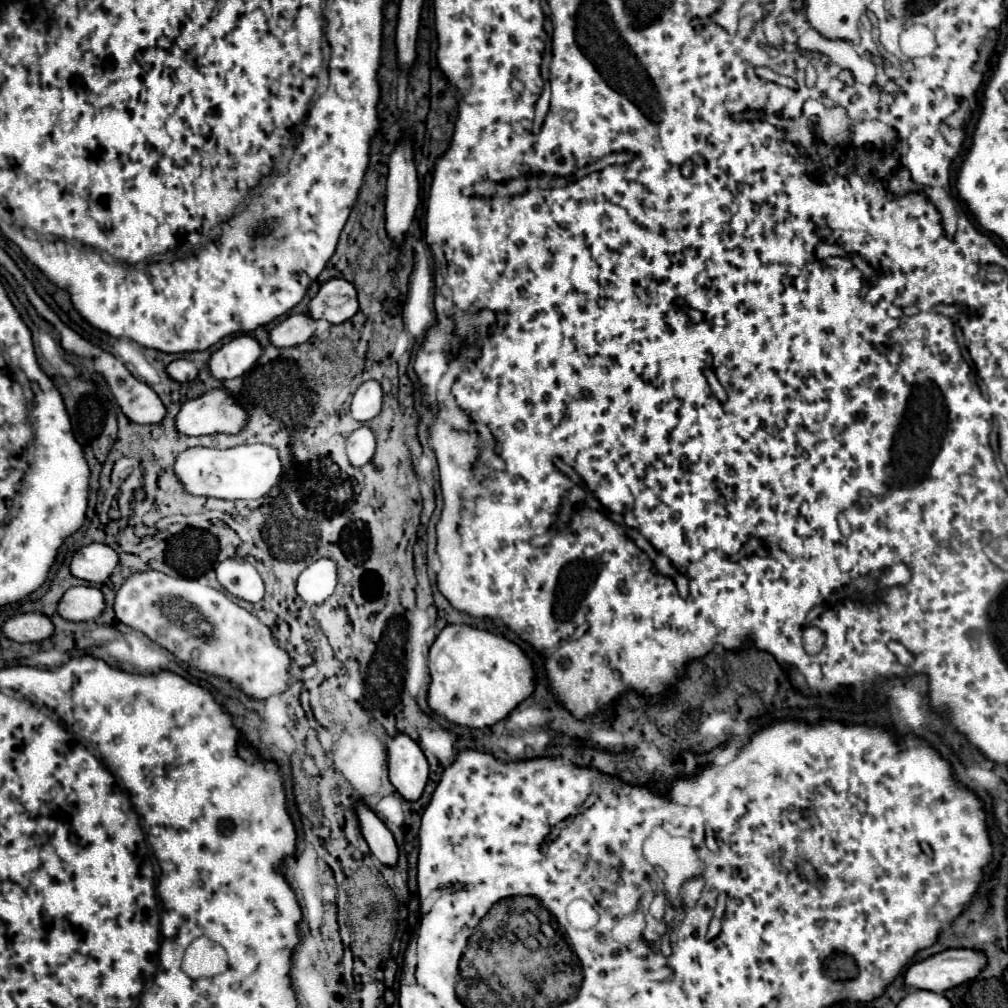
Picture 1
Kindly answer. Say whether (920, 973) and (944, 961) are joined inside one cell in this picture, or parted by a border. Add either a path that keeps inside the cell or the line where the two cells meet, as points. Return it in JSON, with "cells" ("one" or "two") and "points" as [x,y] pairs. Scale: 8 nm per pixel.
{"cells":"one","points":[[932,966]]}

